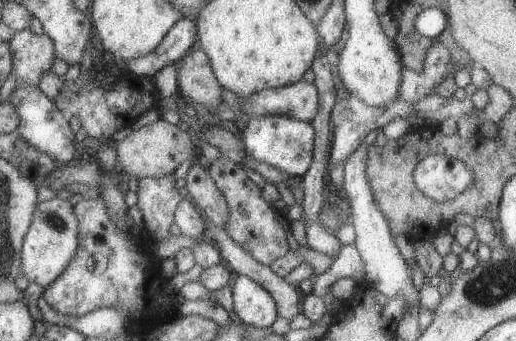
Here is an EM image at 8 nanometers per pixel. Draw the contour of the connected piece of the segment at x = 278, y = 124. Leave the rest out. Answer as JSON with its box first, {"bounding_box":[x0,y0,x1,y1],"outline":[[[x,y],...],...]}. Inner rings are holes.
{"bounding_box":[242,115,314,177],"outline":[[[284,115],[252,117],[247,121],[242,140],[248,155],[280,169],[289,177],[304,177],[312,164],[314,150],[312,122],[296,120]]]}

